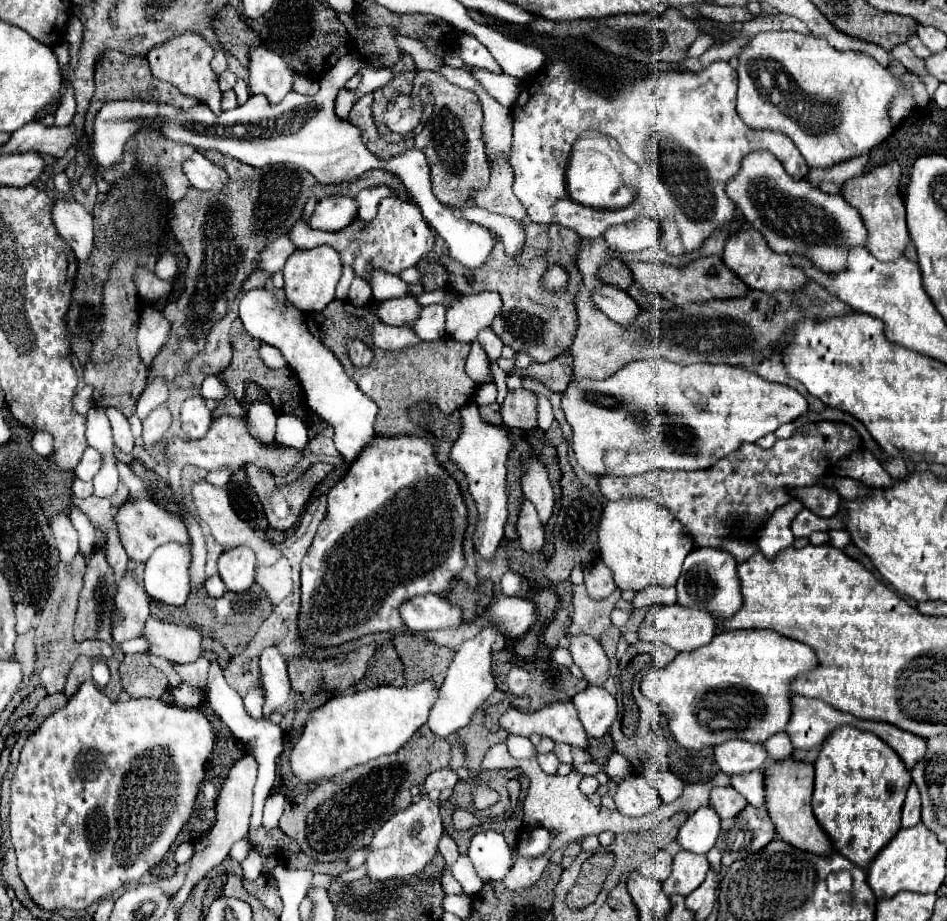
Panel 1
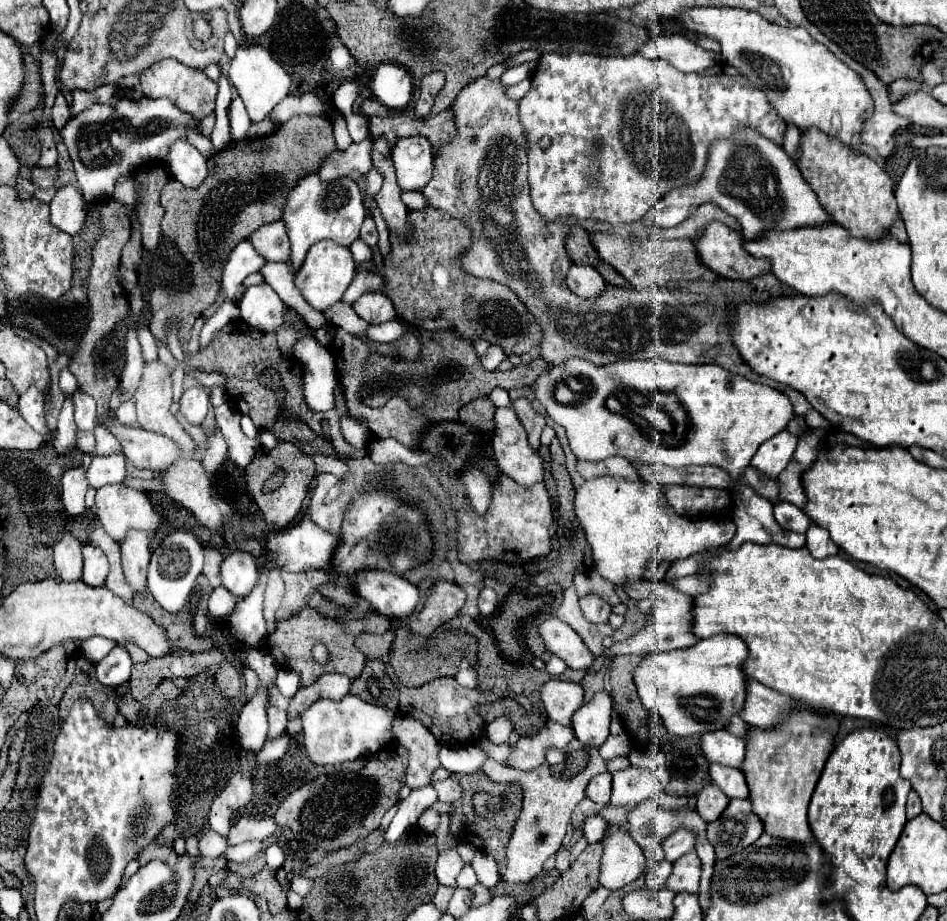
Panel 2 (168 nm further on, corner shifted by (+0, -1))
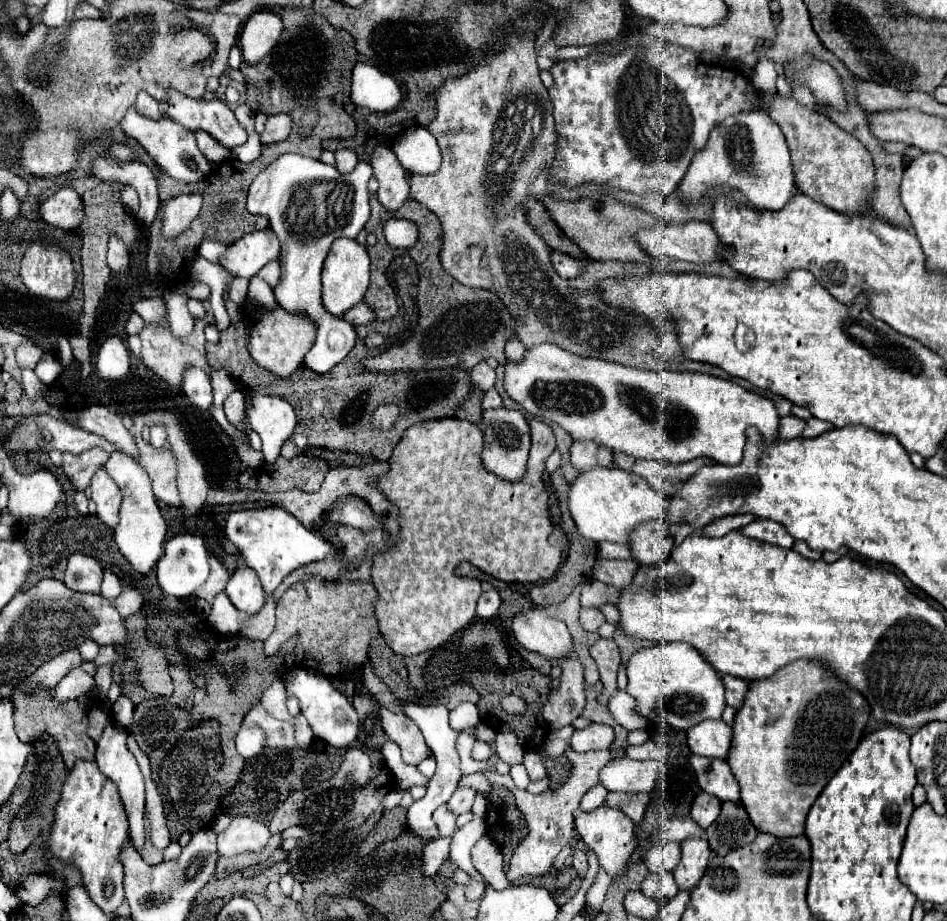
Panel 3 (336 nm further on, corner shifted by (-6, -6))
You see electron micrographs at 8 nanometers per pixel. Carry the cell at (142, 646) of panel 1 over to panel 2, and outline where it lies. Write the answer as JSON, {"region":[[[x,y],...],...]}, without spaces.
{"region":[[[117,645],[117,647],[113,647],[113,651],[107,657],[103,657],[95,665],[95,671],[97,671],[95,675],[107,687],[119,687],[125,681],[129,681],[131,667],[133,667],[131,657],[127,655],[127,651],[123,647]]]}

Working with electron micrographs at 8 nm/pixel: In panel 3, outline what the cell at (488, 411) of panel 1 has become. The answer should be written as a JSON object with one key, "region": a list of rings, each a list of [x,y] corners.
{"region":[[[479,390],[473,392],[473,396],[469,396],[469,400],[465,400],[463,408],[457,410],[457,418],[469,420],[473,424],[481,424],[481,414],[483,414],[481,400],[483,400],[483,392],[479,392]]]}

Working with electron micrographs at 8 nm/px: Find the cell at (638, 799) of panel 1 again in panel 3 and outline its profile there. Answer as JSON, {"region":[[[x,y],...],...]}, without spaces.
{"region":[[[611,760],[605,770],[601,770],[601,784],[609,792],[623,792],[623,794],[639,794],[651,792],[659,774],[661,762],[657,760]]]}

